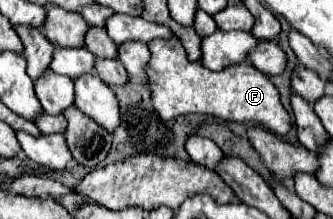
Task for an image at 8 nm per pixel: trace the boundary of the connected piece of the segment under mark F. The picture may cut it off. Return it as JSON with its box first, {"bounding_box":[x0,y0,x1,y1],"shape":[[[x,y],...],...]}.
{"bounding_box":[146,36,290,136],"shape":[[[176,36],[168,40],[150,40],[150,62],[146,64],[150,98],[154,110],[162,120],[170,120],[182,114],[212,114],[222,120],[234,122],[256,122],[272,132],[286,136],[290,130],[290,116],[280,102],[276,86],[268,80],[266,74],[258,72],[252,64],[240,62],[230,64],[218,72],[212,72],[202,66],[202,62],[190,62],[186,52]]]}

